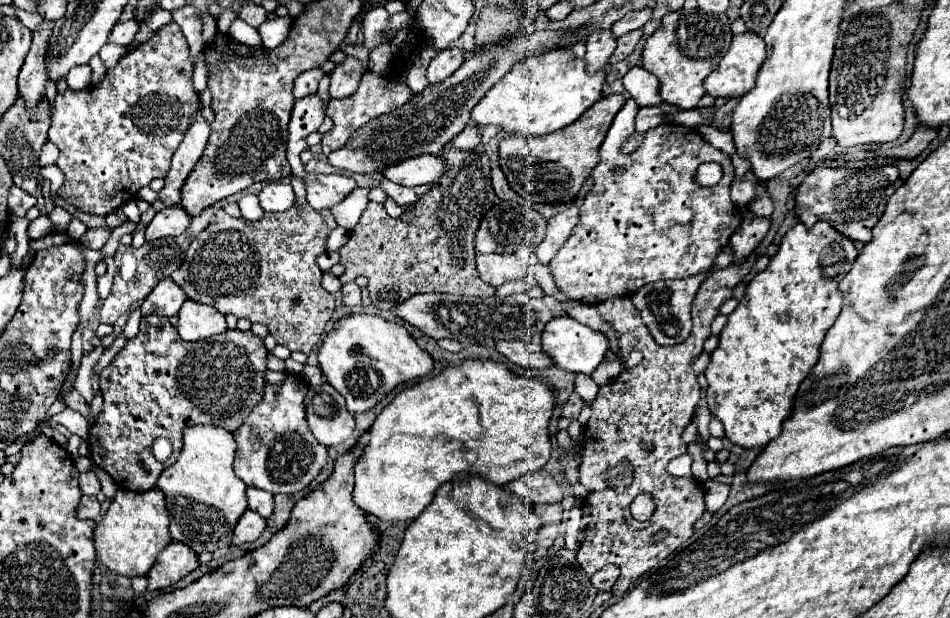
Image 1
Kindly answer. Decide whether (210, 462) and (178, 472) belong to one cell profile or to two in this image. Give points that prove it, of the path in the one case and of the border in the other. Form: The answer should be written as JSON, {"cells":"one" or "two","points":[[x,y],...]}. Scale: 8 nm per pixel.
{"cells":"one","points":[[180,477]]}

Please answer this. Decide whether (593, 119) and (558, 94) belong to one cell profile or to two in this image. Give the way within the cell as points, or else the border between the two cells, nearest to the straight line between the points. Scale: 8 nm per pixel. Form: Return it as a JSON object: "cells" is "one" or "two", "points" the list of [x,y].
{"cells":"two","points":[[547,135],[560,131],[566,128],[567,125],[574,124],[576,120],[579,120],[584,115],[587,109],[590,109],[603,96]]}

